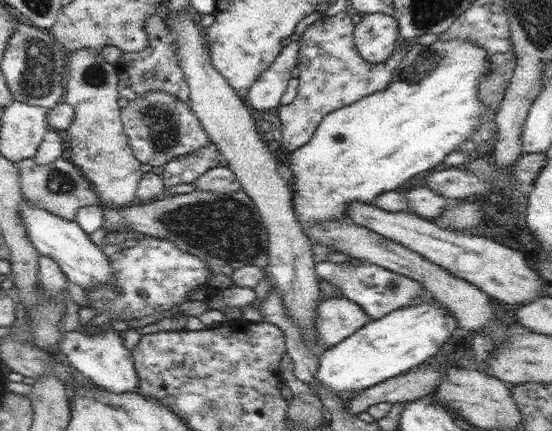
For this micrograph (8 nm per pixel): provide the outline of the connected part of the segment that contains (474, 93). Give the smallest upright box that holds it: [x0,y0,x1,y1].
[282,38,489,226]

